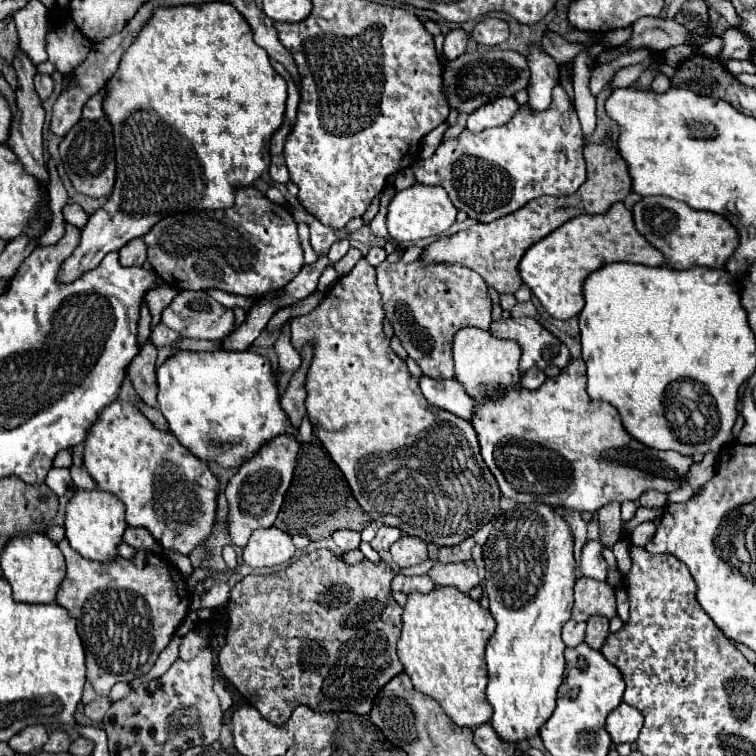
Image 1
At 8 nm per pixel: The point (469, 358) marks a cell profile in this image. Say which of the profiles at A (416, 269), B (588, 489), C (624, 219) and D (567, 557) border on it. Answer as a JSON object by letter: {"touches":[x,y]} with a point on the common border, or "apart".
{"A":{"touches":[452,341]},"B":{"touches":[498,397]},"C":"apart","D":"apart"}

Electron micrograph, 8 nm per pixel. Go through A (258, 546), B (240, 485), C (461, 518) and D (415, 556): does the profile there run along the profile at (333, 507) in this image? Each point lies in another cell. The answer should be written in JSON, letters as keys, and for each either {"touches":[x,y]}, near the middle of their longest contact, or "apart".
{"A":{"touches":[283,531]},"B":{"touches":[289,486]},"C":{"touches":[343,477]},"D":"apart"}

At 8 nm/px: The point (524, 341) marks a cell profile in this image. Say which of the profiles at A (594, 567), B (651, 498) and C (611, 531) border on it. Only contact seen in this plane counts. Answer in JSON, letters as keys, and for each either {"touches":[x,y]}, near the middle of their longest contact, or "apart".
{"A":"apart","B":"apart","C":"apart"}

